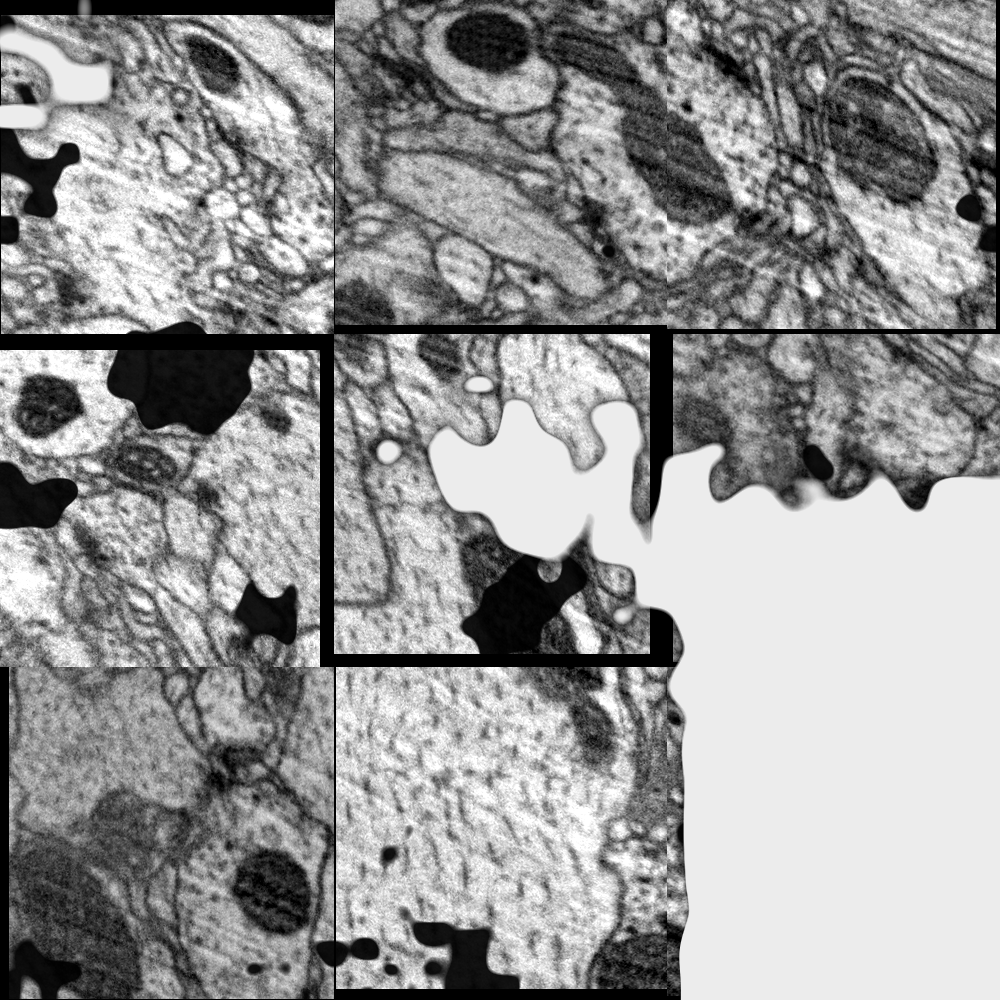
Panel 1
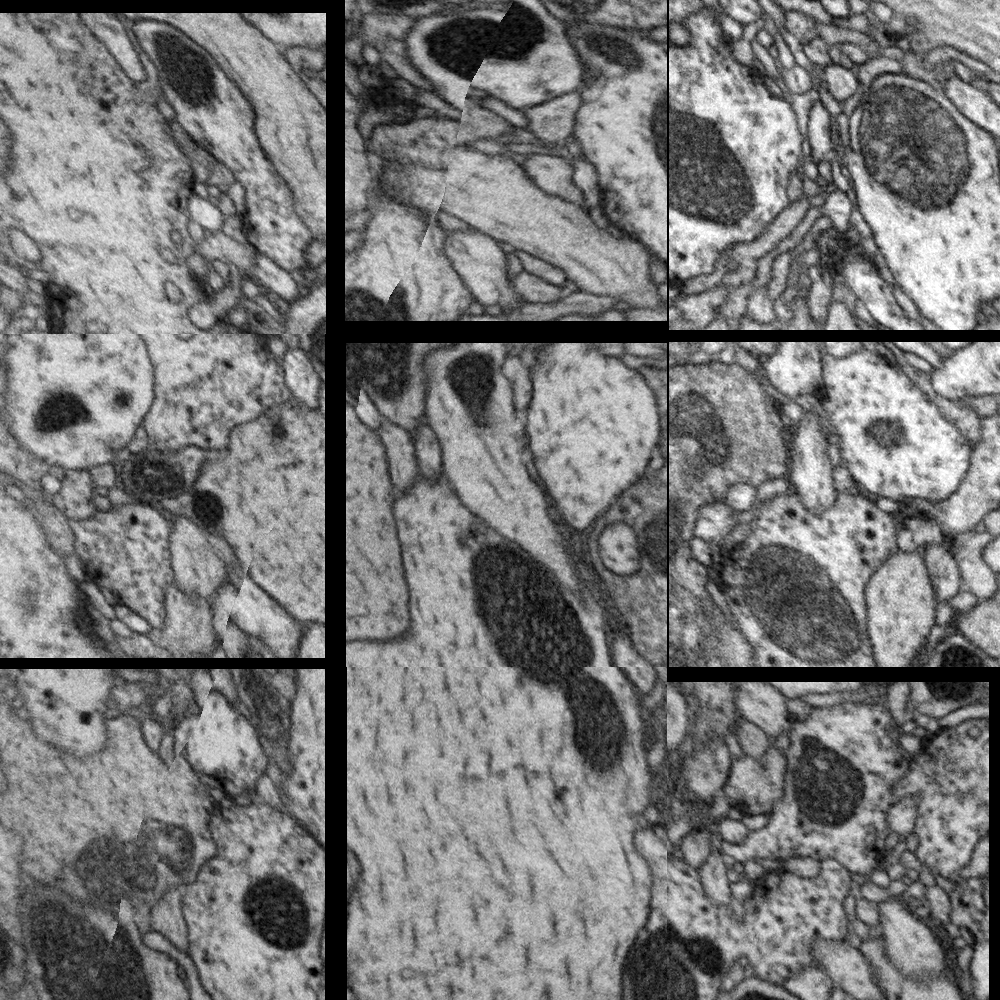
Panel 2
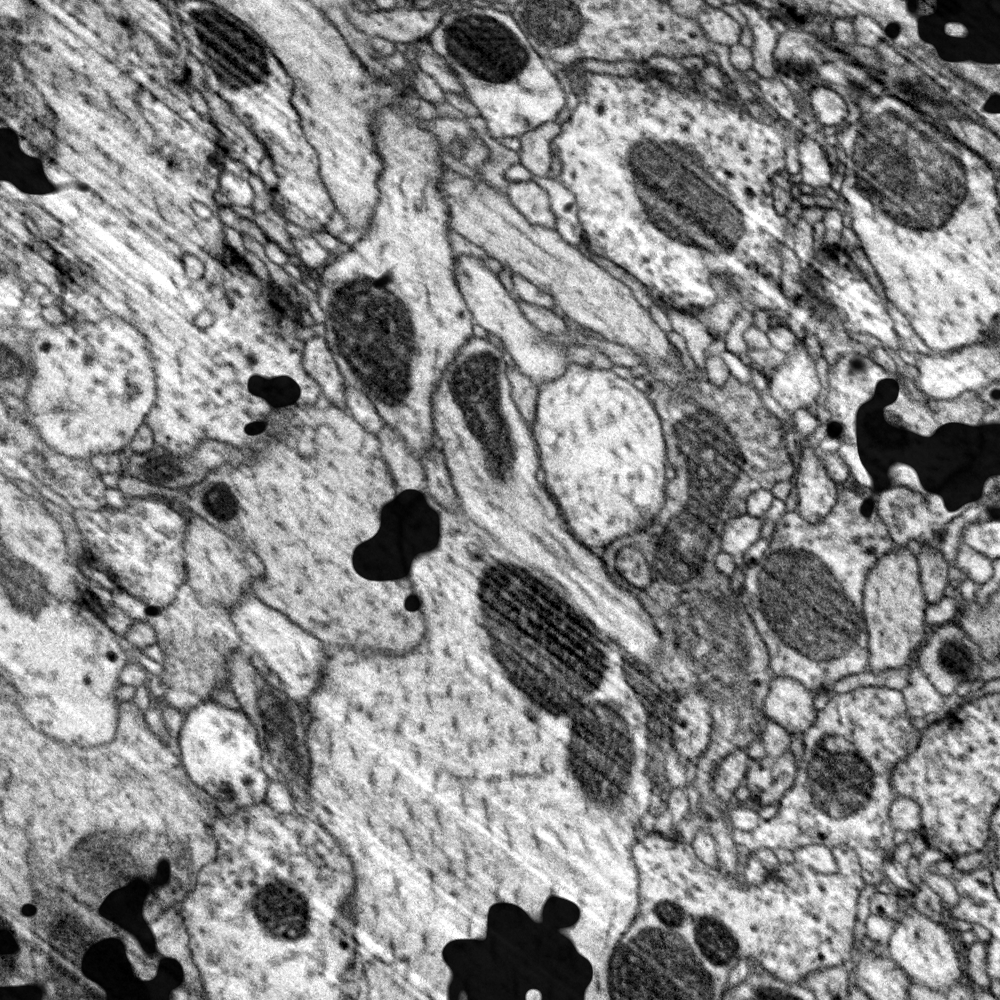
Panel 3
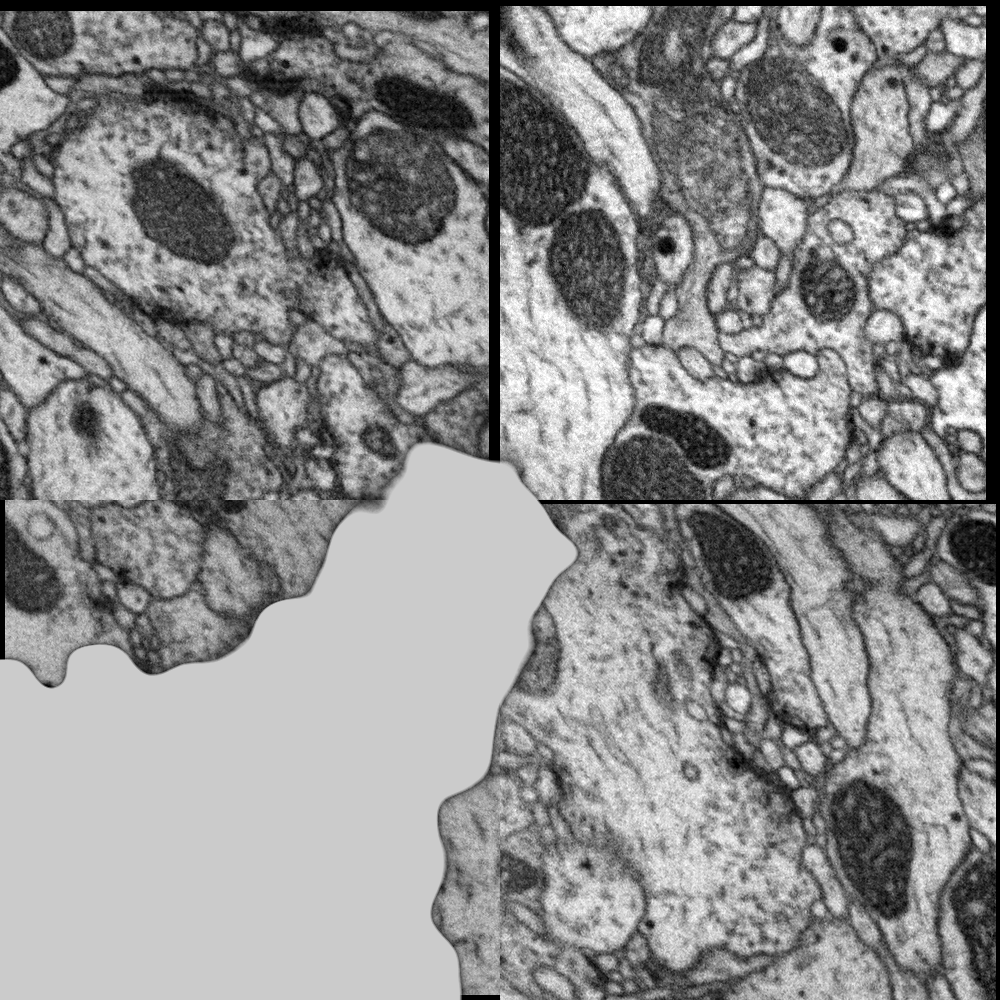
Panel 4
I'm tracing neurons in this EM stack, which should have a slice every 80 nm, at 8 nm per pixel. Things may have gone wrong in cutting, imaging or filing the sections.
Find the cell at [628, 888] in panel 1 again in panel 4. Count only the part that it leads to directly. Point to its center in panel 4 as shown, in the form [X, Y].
[786, 433]

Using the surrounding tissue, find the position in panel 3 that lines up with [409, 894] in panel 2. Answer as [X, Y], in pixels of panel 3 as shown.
[399, 883]

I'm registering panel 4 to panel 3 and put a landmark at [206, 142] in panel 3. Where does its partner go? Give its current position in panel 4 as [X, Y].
[701, 645]

